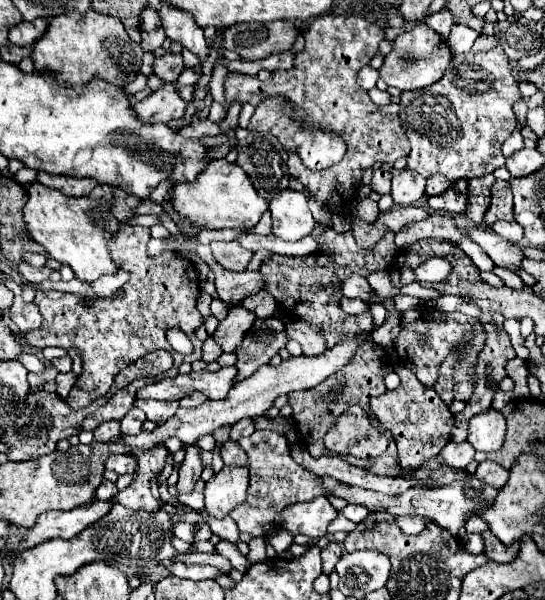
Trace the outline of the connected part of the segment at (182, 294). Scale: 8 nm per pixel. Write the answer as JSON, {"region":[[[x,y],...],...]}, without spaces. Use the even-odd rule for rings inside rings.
{"region":[[[125,225],[121,227],[121,233],[117,233],[108,241],[113,261],[117,261],[121,269],[131,273],[129,283],[123,287],[123,299],[97,299],[97,303],[89,307],[79,295],[65,293],[61,299],[49,301],[47,305],[39,303],[43,325],[25,333],[25,341],[31,347],[75,347],[83,353],[83,373],[77,377],[77,383],[67,399],[69,407],[73,409],[83,409],[97,397],[107,395],[115,375],[129,363],[157,349],[173,351],[165,339],[165,331],[169,327],[181,327],[193,341],[195,351],[191,355],[172,353],[173,367],[166,372],[165,377],[177,376],[181,363],[193,363],[201,359],[203,341],[193,335],[195,329],[203,323],[201,313],[195,307],[199,297],[199,279],[195,265],[173,251],[163,251],[159,257],[147,257],[145,251],[150,239],[151,233],[147,227]]]}

